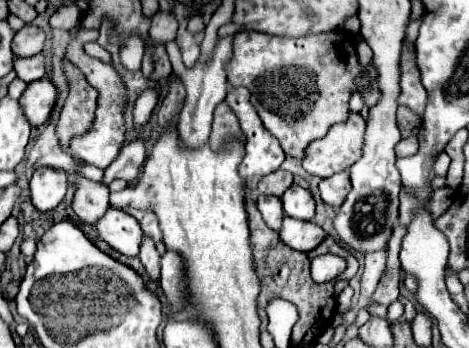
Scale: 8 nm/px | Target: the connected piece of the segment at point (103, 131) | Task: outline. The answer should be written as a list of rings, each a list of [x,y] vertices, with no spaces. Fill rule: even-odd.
[[[79,30],[77,38],[69,44],[67,58],[85,74],[89,84],[99,90],[99,106],[97,106],[91,130],[85,132],[83,136],[71,138],[67,150],[73,156],[77,156],[79,160],[83,160],[85,164],[93,164],[97,168],[107,168],[117,158],[117,154],[121,150],[121,144],[123,144],[123,138],[125,138],[125,128],[123,128],[123,86],[119,82],[117,72],[109,64],[105,64],[97,58],[91,58],[83,52],[83,44],[97,40],[97,36],[99,36],[97,30]]]

